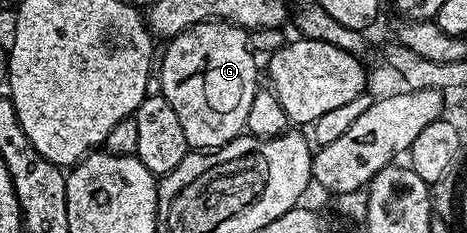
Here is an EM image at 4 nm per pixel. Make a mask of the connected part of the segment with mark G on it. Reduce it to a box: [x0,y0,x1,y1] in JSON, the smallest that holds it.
[157,20,259,150]

